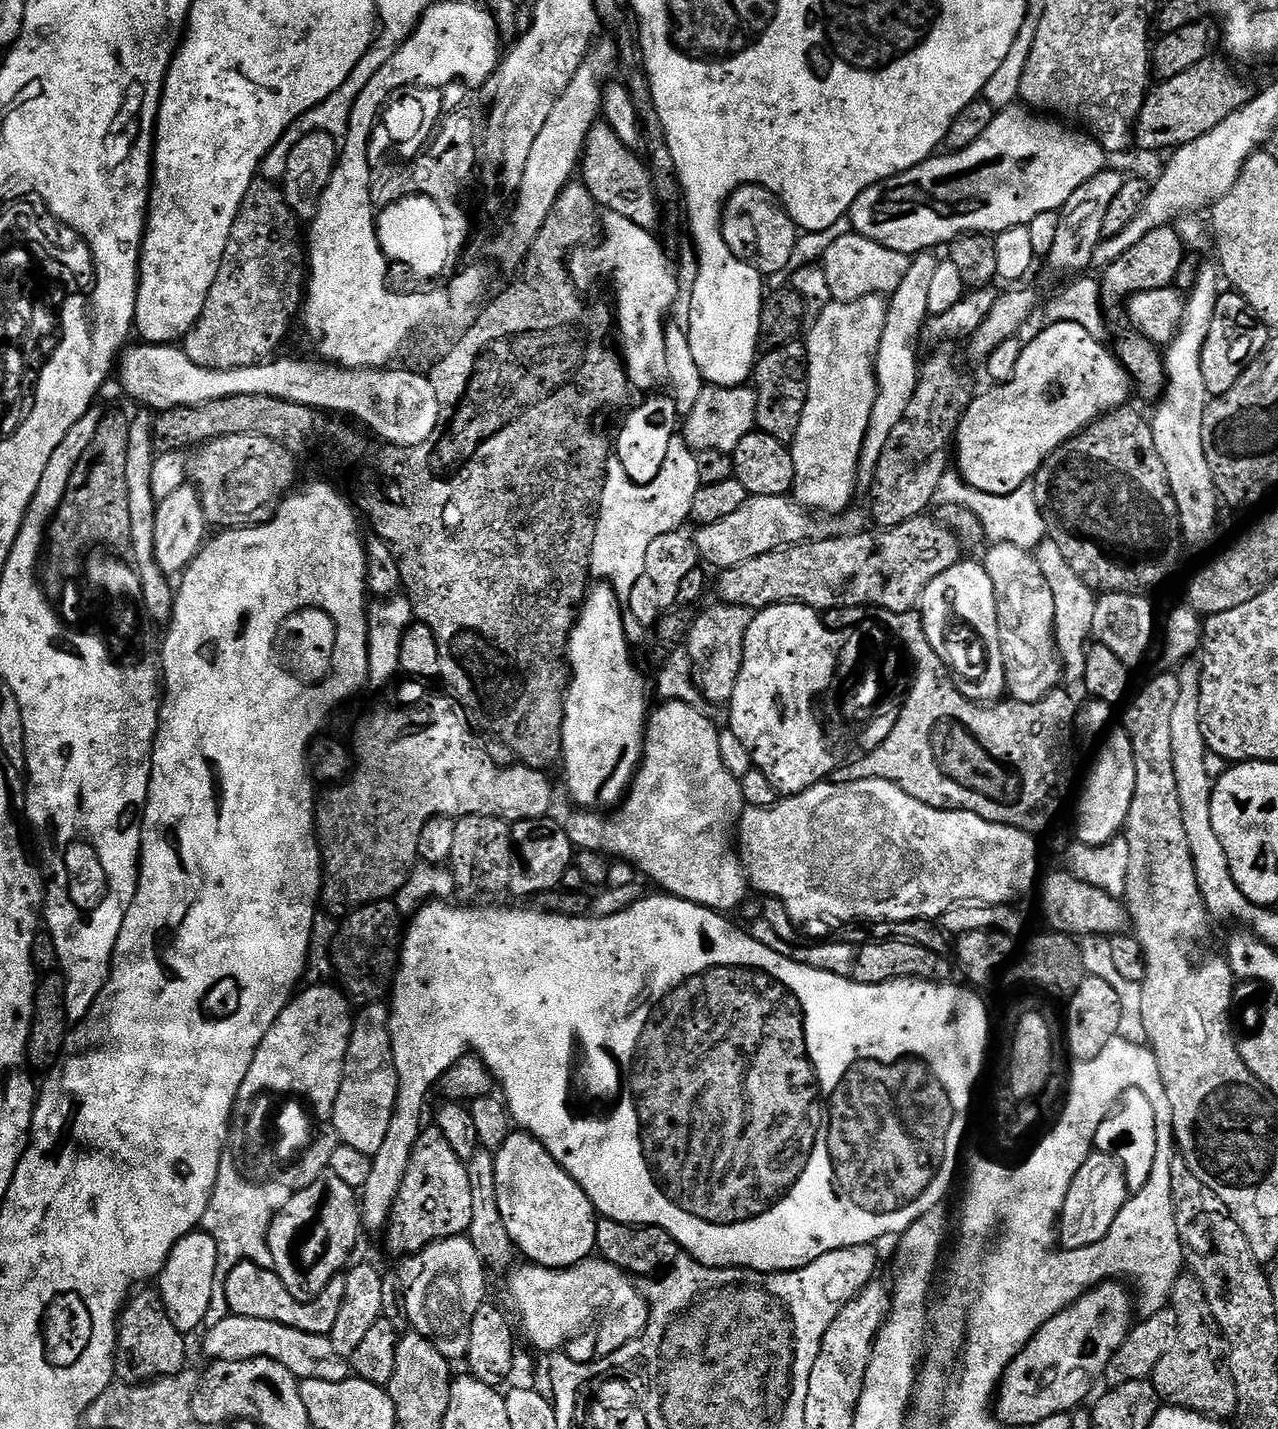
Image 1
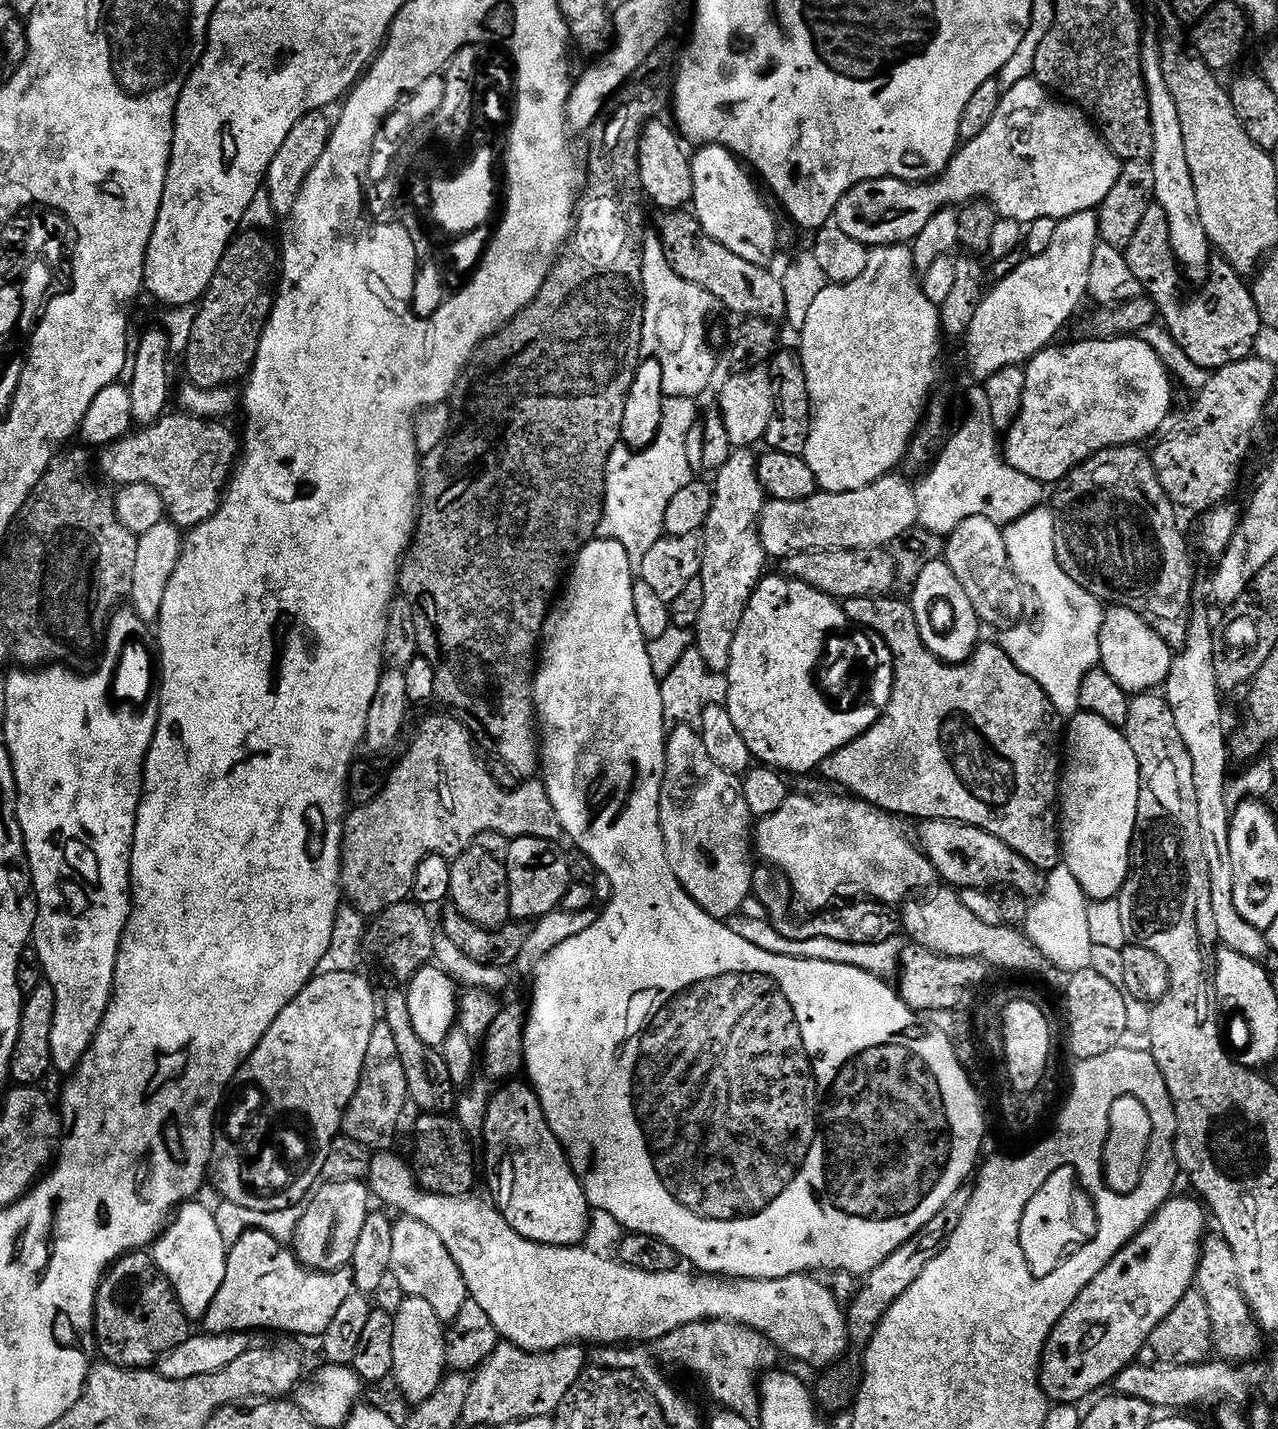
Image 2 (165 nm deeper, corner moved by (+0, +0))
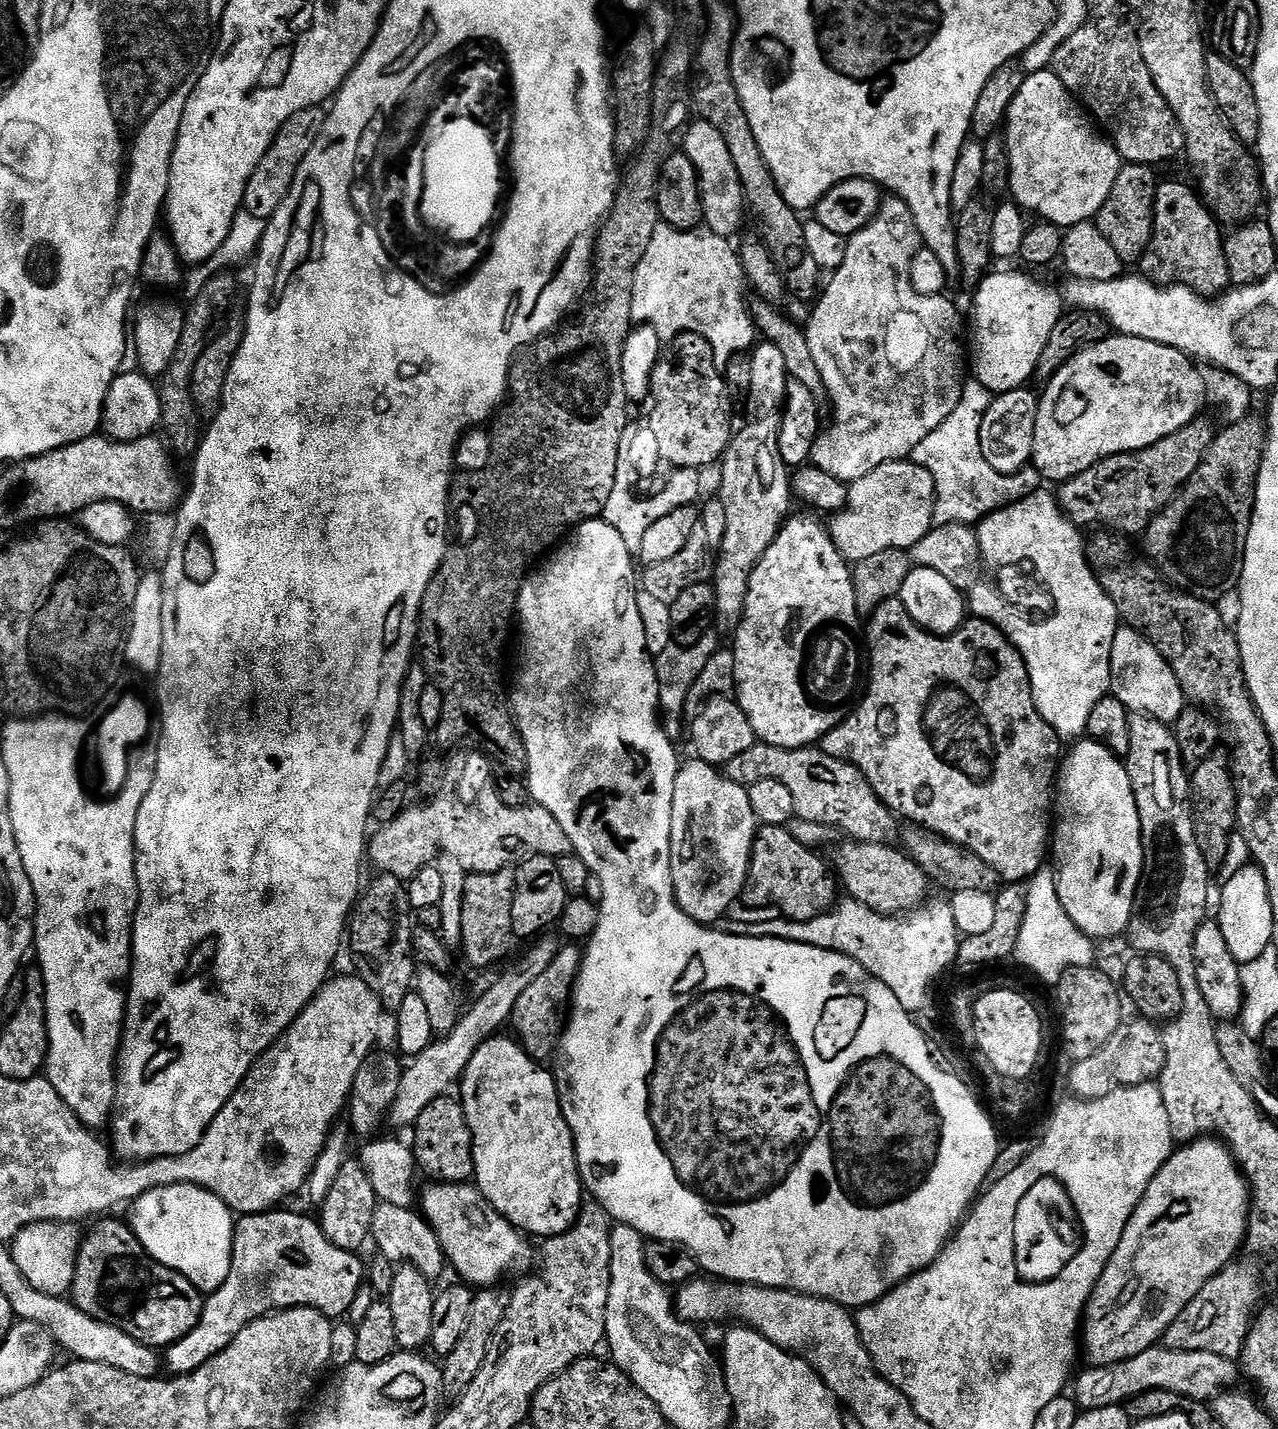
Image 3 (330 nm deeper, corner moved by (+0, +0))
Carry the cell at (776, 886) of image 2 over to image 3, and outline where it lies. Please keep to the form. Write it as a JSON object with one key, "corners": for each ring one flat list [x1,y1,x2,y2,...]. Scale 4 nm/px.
{"corners":[[760,824,752,839,752,857,748,863,748,877,744,883,742,904,748,908,777,908,786,920,813,920,837,903,838,880,828,868,806,847,794,838,783,824]]}

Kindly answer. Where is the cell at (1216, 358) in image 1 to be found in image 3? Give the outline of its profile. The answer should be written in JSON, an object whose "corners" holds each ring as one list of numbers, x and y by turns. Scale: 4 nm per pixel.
{"corners":[[1161,179,1156,186,1154,198,1154,218,1152,219,1152,237,1144,257,1138,262,1138,268,1147,279,1157,286,1180,284,1194,290,1199,296,1215,298,1229,291,1232,279,1226,266,1222,225,1212,214,1212,209,1204,203,1201,193,1195,187,1183,184,1180,180]]}

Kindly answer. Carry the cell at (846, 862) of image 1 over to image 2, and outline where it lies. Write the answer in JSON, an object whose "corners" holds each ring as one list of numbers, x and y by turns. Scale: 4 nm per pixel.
{"corners":[[796,794,789,795,786,802,782,802,782,810,774,810,774,814,763,817,755,825,754,828,754,848,760,856,765,865,777,868,783,876,788,880,788,884,793,890,795,899,800,900,804,904,809,904,810,907,816,908,812,910,824,910,829,907,828,904,835,896,852,896,848,898,867,898,869,900,875,900,885,906,896,906,901,902,907,901,909,897,916,892,919,888,931,889,932,883,937,883,938,875,936,868,929,860,926,859,923,852,920,851,919,847,911,839,908,840,904,837,904,832,899,828,897,821,893,819,891,815,885,814,878,808,872,807,870,804,865,804,863,800,857,800,855,798,845,798,843,795,840,796,824,796,821,800,815,800,812,796,796,796]]}

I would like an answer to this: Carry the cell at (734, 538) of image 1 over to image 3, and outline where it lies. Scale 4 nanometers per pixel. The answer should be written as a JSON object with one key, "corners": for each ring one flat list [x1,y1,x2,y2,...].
{"corners":[[911,459,892,460,888,464,878,466,866,474,866,478,858,478,848,484,848,501,844,509,827,521,826,529,832,537,834,546,841,552,845,560,857,562,864,558,873,557,882,550,901,548,910,550,928,531,934,527,932,515,936,505,936,487,934,478,930,478,930,470,913,464]]}

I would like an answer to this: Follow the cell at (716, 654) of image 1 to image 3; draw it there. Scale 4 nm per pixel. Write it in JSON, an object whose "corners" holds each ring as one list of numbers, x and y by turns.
{"corners":[[776,414,750,421,741,432,739,429,733,435,718,464,722,474,718,499,726,506,726,534,714,560,714,575,710,583,716,591,714,624,721,633,735,633,740,625,750,574,780,532,790,512,788,503,794,500,789,469,780,461,779,429,780,417]]}

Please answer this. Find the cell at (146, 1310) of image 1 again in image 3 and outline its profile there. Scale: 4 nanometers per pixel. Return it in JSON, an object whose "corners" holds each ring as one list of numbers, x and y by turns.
{"corners":[[97,1219,96,1229,80,1241,70,1299,87,1316,118,1326,151,1348,167,1349,198,1326,205,1297,181,1272,153,1260,125,1221,108,1219]]}

